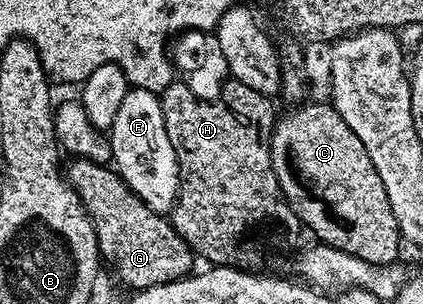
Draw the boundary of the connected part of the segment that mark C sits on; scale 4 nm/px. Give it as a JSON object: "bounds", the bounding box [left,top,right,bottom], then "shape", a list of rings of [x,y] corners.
{"bounds":[270,102,400,265],"shape":[[[303,102],[295,106],[286,116],[279,118],[274,124],[270,136],[270,152],[276,177],[280,181],[280,189],[294,210],[303,228],[307,227],[315,235],[319,244],[326,244],[351,254],[373,265],[384,265],[395,262],[399,258],[398,243],[400,236],[396,217],[392,217],[392,205],[388,205],[388,193],[384,193],[384,185],[380,181],[380,173],[376,173],[376,165],[372,165],[372,157],[368,157],[368,149],[360,142],[360,137],[348,129],[344,117],[329,102]]]}

